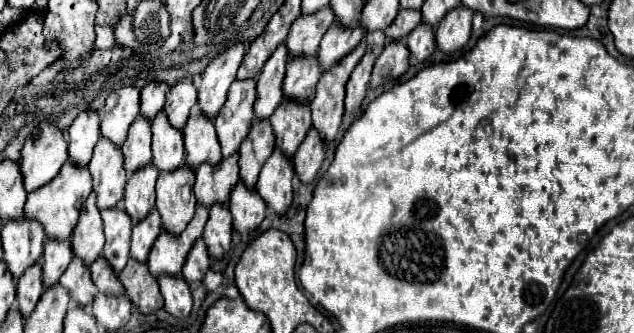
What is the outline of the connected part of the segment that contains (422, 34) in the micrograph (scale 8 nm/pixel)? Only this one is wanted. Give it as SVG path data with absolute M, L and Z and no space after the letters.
M422 22L420 28L416 28L416 32L412 32L412 36L408 36L406 40L406 46L412 54L414 60L418 62L424 62L432 56L436 44L434 44L434 30L428 28L428 24Z

